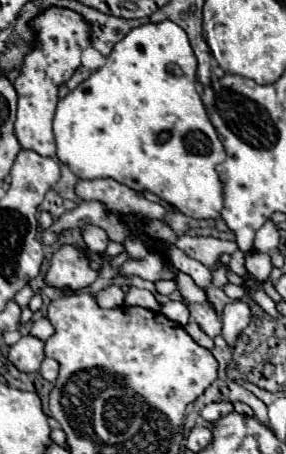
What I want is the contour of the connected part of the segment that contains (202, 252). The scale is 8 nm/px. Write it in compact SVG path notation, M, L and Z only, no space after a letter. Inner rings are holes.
M181 235L177 237L177 245L181 251L185 251L189 257L201 261L203 265L207 265L211 271L217 269L217 261L219 255L229 253L233 255L235 251L239 251L235 241L227 241L227 239L215 239L215 237L191 237L191 235Z

